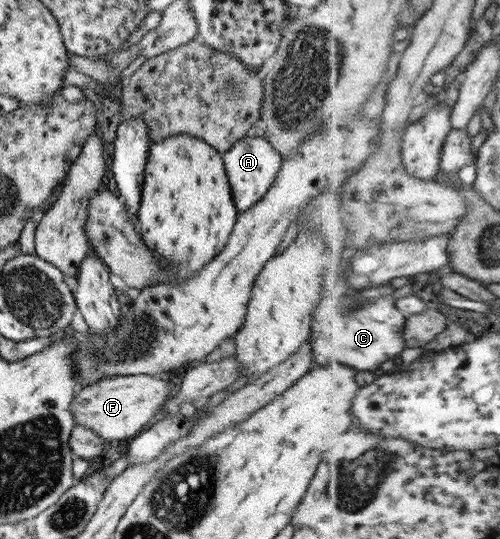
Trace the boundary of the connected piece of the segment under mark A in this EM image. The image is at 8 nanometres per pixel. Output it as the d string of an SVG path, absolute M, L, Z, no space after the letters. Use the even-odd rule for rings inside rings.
M253 135L236 141L221 156L225 175L229 182L228 192L238 212L248 210L264 196L275 179L282 159L265 138L258 138Z

